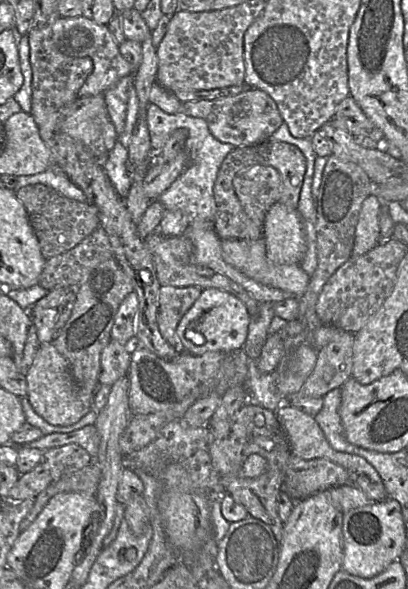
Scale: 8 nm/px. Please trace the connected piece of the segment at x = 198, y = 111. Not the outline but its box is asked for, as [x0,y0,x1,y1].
[178,89,284,148]

